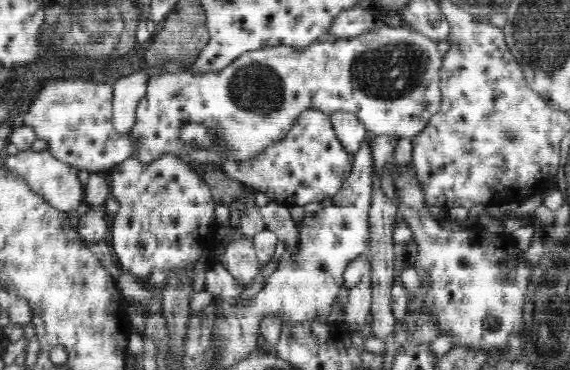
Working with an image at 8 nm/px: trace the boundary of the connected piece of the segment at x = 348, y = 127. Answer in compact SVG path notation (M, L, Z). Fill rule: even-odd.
M334 112L329 116L337 139L343 145L343 149L349 155L354 156L361 148L363 141L369 136L366 127L353 113Z

